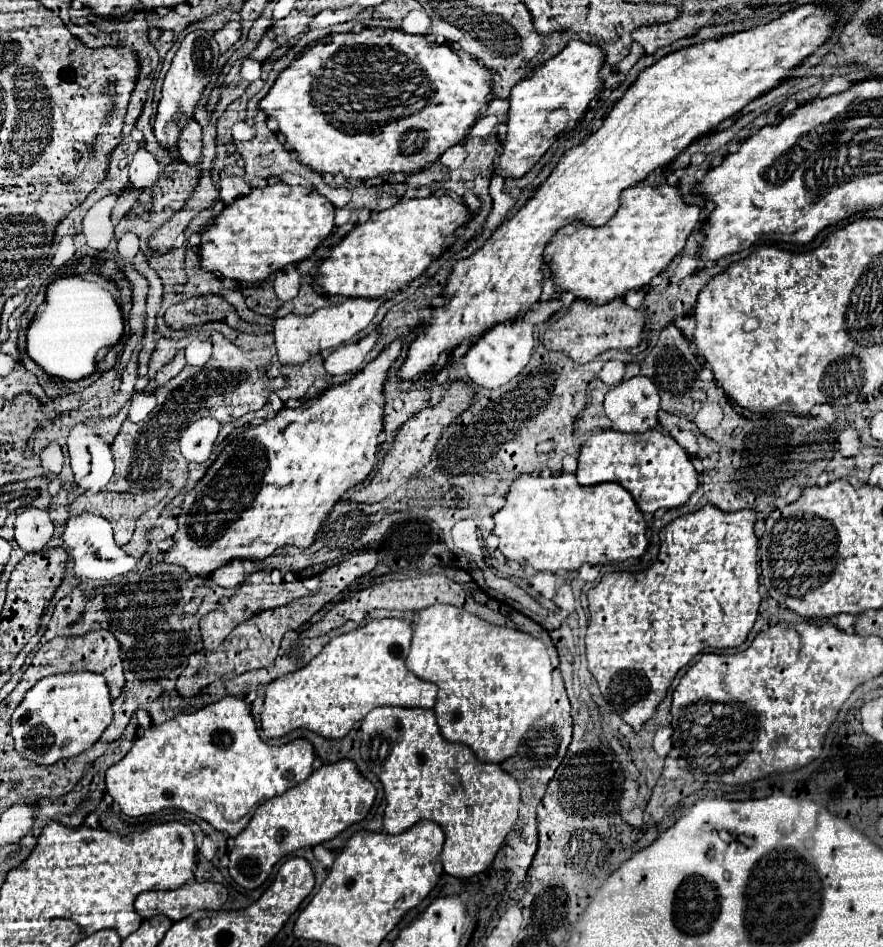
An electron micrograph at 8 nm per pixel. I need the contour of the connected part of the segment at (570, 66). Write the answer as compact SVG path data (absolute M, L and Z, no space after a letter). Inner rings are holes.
M571 39L557 57L549 59L539 71L513 87L509 97L507 139L495 165L497 175L503 179L523 177L547 153L557 135L571 131L583 119L589 103L603 89L599 75L603 63L605 53L597 45Z

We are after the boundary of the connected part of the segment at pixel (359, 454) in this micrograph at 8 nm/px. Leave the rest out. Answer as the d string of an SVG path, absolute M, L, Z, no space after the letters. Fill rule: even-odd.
M401 339L393 341L383 353L379 353L377 359L373 359L349 381L329 387L309 407L283 407L273 419L235 435L199 483L183 497L181 513L177 515L179 529L171 537L173 545L165 553L163 561L183 567L191 577L209 577L215 569L233 559L261 561L285 545L295 545L301 549L311 547L335 503L345 495L345 491L363 483L377 465L377 439L383 431L385 407L383 383L387 369L399 357L399 351Z

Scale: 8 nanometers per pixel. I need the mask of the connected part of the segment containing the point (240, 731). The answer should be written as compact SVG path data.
M223 697L191 715L177 715L159 727L149 727L141 739L135 739L131 751L113 767L107 769L107 793L115 799L121 811L129 817L157 813L161 809L183 809L213 825L217 831L237 837L251 821L255 809L287 789L299 785L313 773L313 747L307 739L295 739L281 747L271 747L261 741L255 721L239 697Z

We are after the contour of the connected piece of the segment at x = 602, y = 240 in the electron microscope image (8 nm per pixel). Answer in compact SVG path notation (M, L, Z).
M637 183L623 191L617 213L603 227L571 223L559 229L547 243L543 261L561 291L571 291L577 299L603 305L627 291L645 287L655 275L665 271L685 247L697 221L699 207L683 203L677 187Z

